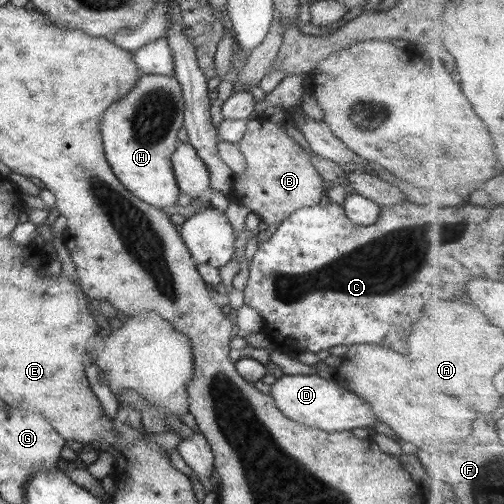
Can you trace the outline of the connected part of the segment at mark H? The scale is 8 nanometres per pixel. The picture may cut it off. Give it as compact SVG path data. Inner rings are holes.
M141 75L134 88L121 96L117 102L109 104L99 120L99 133L101 133L104 158L109 164L117 180L135 198L155 208L175 205L179 196L179 187L175 183L175 175L171 170L171 154L175 151L177 131L183 124L185 100L181 94L181 86L171 76Z

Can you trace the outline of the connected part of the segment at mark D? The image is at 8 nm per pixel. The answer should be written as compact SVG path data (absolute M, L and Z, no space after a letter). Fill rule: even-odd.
M281 375L275 378L268 392L273 397L275 407L287 419L297 421L301 425L317 428L332 433L351 431L352 428L373 428L375 415L369 405L359 395L355 395L345 383L335 380L327 381L319 375Z

